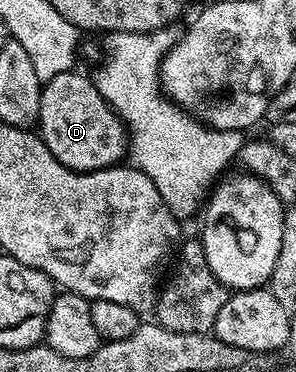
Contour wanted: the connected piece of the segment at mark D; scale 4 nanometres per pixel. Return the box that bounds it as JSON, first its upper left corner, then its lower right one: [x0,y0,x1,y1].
[38,70,124,172]

